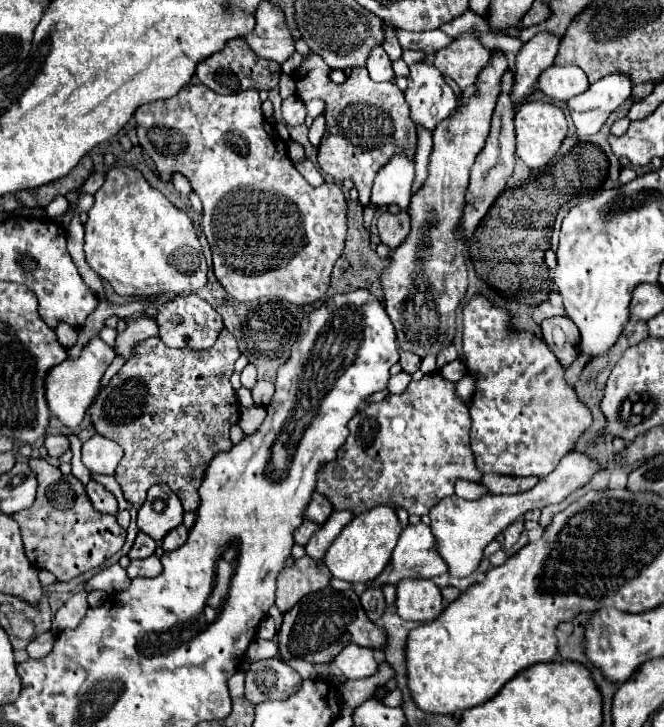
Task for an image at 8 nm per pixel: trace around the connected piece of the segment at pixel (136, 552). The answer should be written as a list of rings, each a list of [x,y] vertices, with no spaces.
[[[138,532],[136,542],[134,542],[134,546],[130,548],[130,552],[128,552],[128,558],[130,558],[130,560],[134,560],[134,558],[146,558],[146,556],[154,554],[154,550],[156,550],[156,542],[154,542],[148,534]]]

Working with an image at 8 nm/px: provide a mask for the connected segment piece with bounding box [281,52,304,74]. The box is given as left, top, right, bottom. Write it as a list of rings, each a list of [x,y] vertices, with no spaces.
[[[295,52],[286,62],[281,65],[283,73],[293,74],[299,67],[300,64],[304,61],[304,57],[298,52]]]

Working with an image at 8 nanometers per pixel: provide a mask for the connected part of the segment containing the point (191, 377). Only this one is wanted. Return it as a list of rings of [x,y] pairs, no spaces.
[[[226,328],[220,332],[214,346],[206,350],[192,350],[188,346],[168,348],[160,338],[154,336],[138,342],[132,348],[128,362],[120,368],[118,374],[112,376],[108,386],[94,400],[88,412],[96,432],[118,442],[124,450],[124,458],[120,460],[114,478],[122,486],[124,498],[134,508],[140,508],[144,504],[146,492],[154,484],[168,484],[180,496],[180,502],[188,512],[194,512],[200,506],[198,486],[202,482],[204,470],[220,450],[230,450],[232,442],[228,438],[228,430],[240,418],[238,398],[230,384],[238,356],[240,350],[236,338]]]

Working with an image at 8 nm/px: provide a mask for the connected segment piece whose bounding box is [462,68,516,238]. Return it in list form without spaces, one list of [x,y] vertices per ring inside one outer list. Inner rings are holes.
[[[508,68],[506,74],[502,76],[502,94],[498,96],[498,102],[494,108],[492,128],[486,138],[486,146],[480,150],[480,154],[476,156],[476,160],[470,168],[470,186],[466,192],[466,208],[464,208],[464,216],[462,216],[462,228],[464,228],[466,238],[470,238],[474,234],[478,222],[484,218],[484,214],[494,204],[498,194],[506,188],[508,178],[514,170],[514,114],[516,114],[516,106],[510,98],[512,86],[514,86],[514,70]]]

